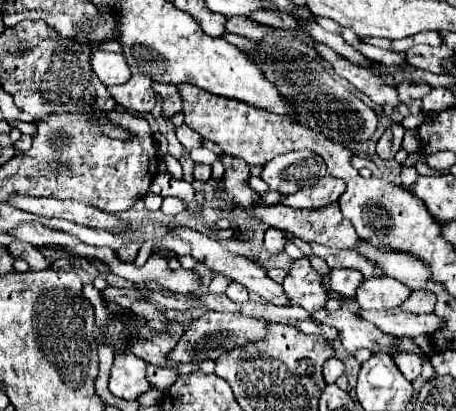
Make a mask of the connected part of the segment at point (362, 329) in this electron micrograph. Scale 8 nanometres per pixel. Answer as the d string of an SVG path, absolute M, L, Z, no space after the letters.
M340 307L336 311L328 311L328 309L312 311L310 319L316 325L321 323L336 327L340 333L342 347L348 353L356 353L358 349L364 349L364 347L374 353L394 353L396 351L392 335L384 335L382 331L378 331L378 327L374 327L372 323L366 323L364 319L360 319L346 307Z

